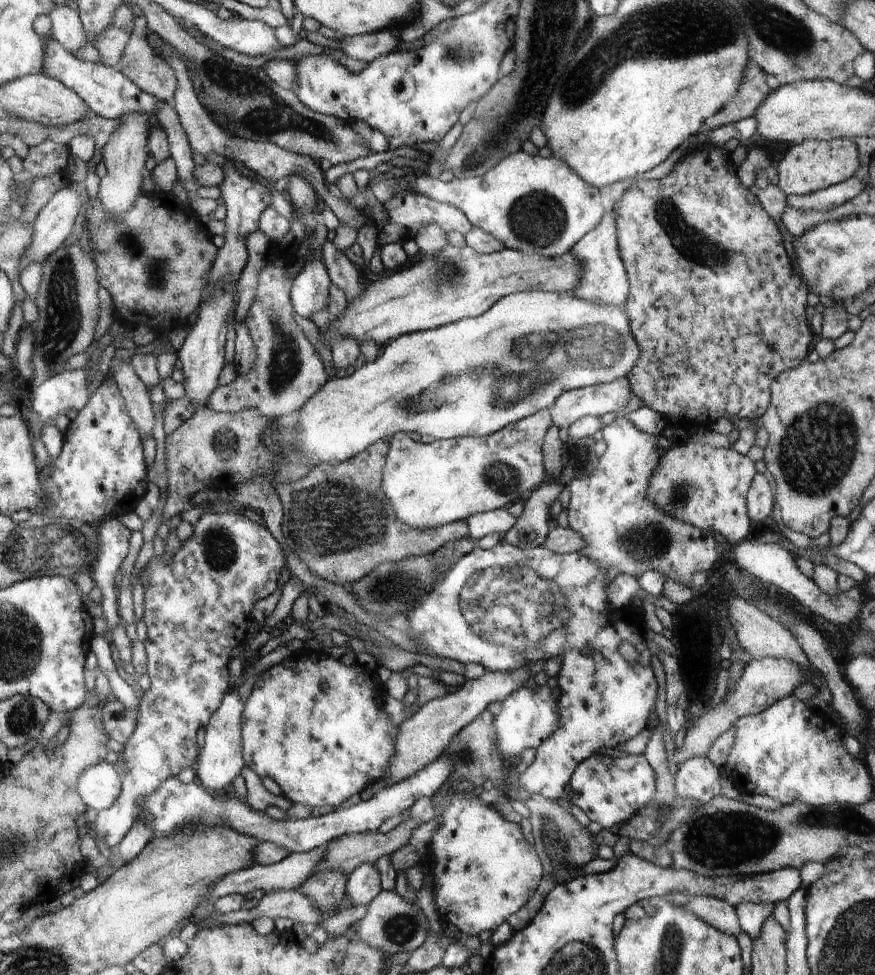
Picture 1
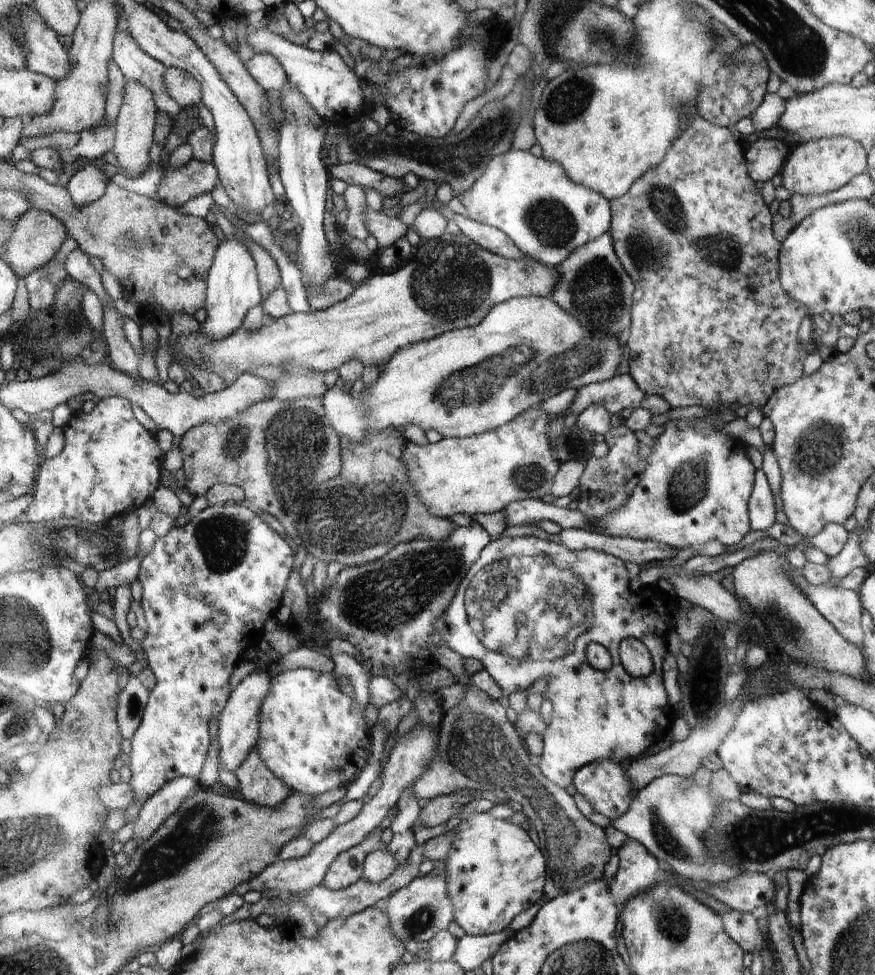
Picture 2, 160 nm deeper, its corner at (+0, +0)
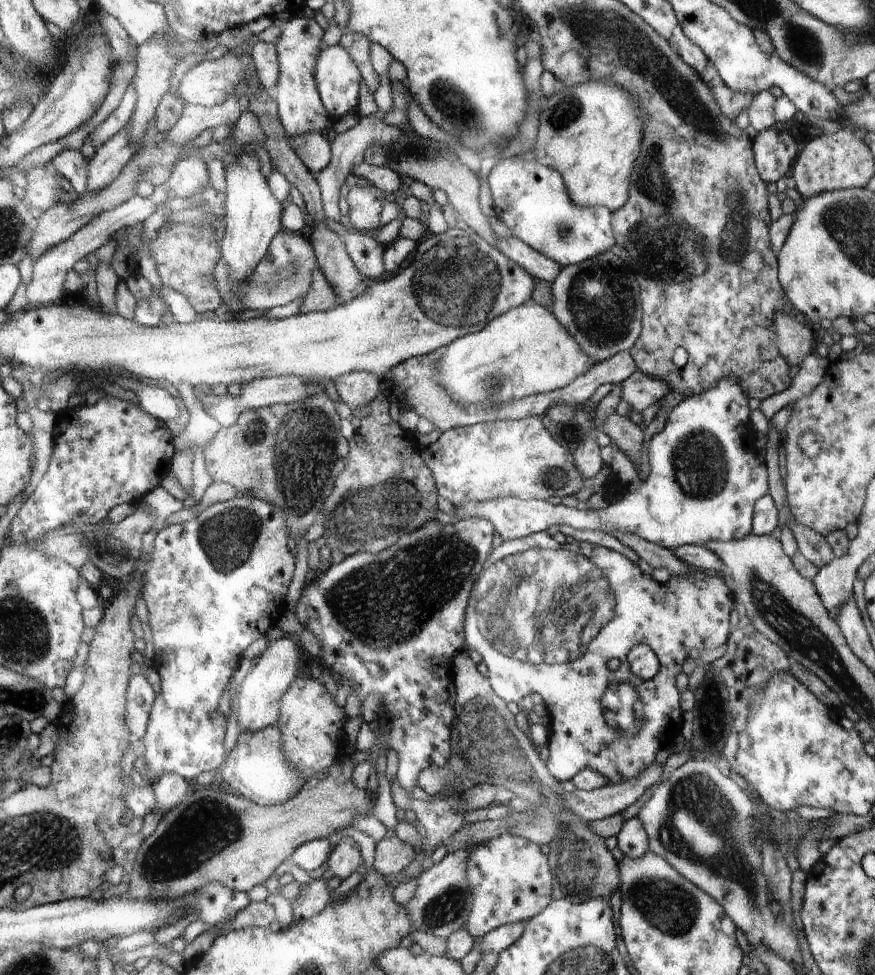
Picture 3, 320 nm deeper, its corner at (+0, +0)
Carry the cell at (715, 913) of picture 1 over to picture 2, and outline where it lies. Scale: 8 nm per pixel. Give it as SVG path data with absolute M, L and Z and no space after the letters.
M730 909L729 912L720 914L720 916L723 919L723 927L742 945L744 952L761 951L765 946L771 948L769 942L765 943L766 936L758 929L757 920L754 919L752 913Z

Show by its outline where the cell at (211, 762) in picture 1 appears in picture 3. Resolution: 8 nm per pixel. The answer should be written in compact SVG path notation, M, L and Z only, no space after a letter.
M285 634L282 638L269 641L266 650L257 657L242 684L238 688L236 707L240 732L257 731L279 723L282 698L291 684L300 678L300 646L294 638Z

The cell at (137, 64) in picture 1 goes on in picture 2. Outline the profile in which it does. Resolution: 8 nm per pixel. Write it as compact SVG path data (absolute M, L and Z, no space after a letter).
M167 67L165 81L170 96L184 107L198 108L202 100L199 81L184 69Z

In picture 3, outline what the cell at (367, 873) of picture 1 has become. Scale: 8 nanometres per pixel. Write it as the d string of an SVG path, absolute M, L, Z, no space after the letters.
M384 837L377 843L373 868L385 877L400 874L415 859L416 853L409 843L398 839Z

